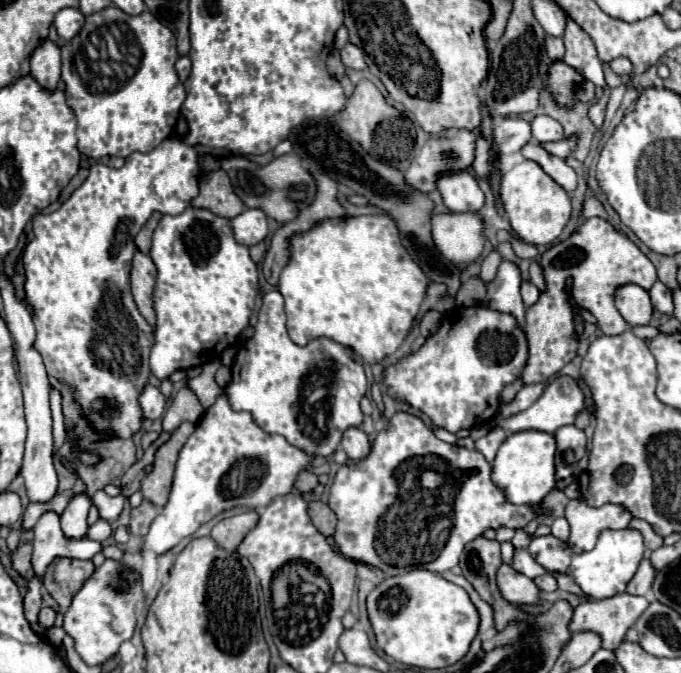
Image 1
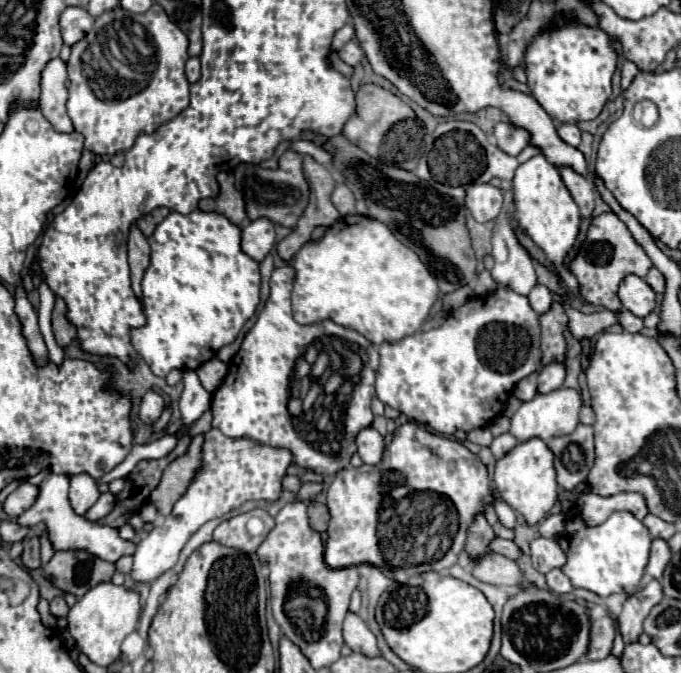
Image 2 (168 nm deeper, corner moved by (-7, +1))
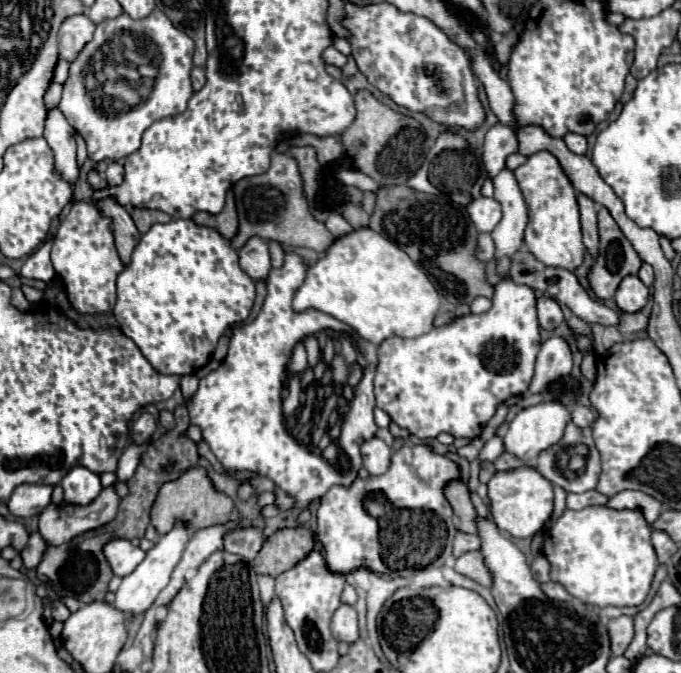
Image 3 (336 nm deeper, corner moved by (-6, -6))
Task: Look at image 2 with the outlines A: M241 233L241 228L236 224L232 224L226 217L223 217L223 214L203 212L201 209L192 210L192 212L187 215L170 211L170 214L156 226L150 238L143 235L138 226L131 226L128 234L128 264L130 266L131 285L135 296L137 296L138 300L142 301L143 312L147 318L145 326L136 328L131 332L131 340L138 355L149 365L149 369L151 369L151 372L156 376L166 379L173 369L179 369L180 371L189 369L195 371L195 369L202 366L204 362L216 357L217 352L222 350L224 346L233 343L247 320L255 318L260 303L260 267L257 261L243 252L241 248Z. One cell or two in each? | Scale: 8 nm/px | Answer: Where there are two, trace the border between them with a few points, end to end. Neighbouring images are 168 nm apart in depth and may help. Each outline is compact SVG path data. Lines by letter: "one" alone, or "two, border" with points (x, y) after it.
A: two, border (148, 238), (150, 262), (142, 275), (142, 301)

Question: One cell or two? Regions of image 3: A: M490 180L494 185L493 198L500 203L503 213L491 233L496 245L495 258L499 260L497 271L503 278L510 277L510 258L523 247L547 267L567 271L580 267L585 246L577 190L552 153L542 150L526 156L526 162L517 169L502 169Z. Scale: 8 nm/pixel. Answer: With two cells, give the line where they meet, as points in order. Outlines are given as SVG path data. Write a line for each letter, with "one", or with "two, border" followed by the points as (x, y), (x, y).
A: two, border (514, 170), (513, 174), (523, 200), (526, 203), (528, 216), (522, 236), (524, 246)

